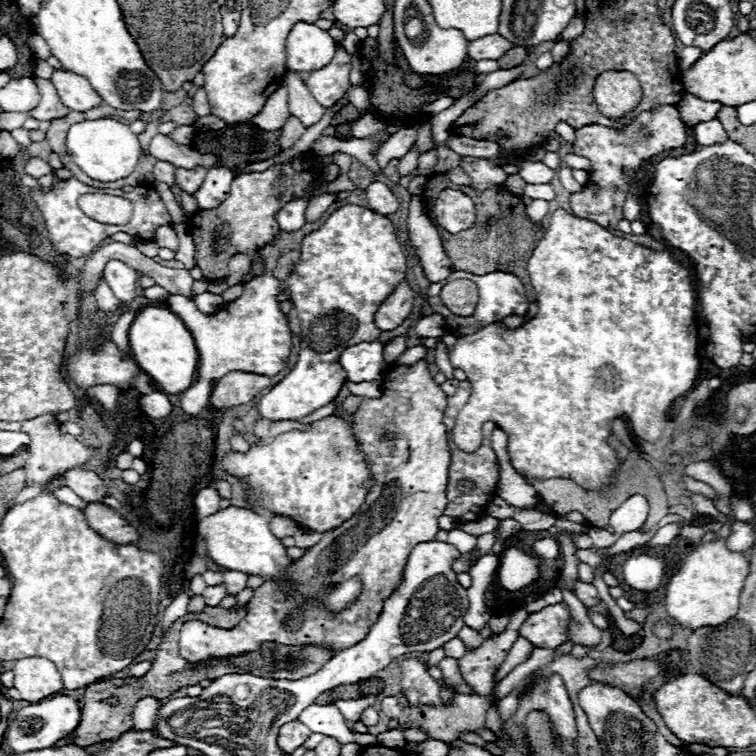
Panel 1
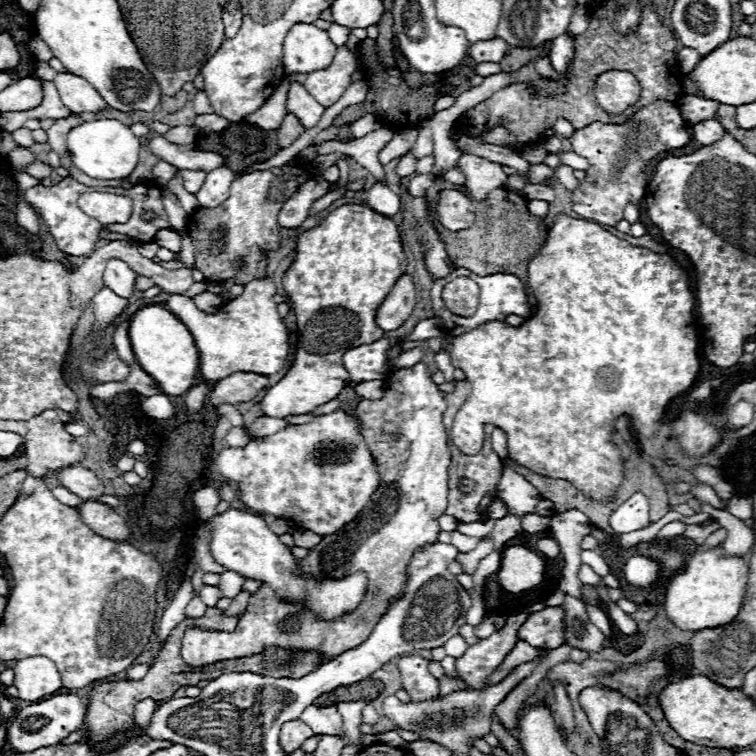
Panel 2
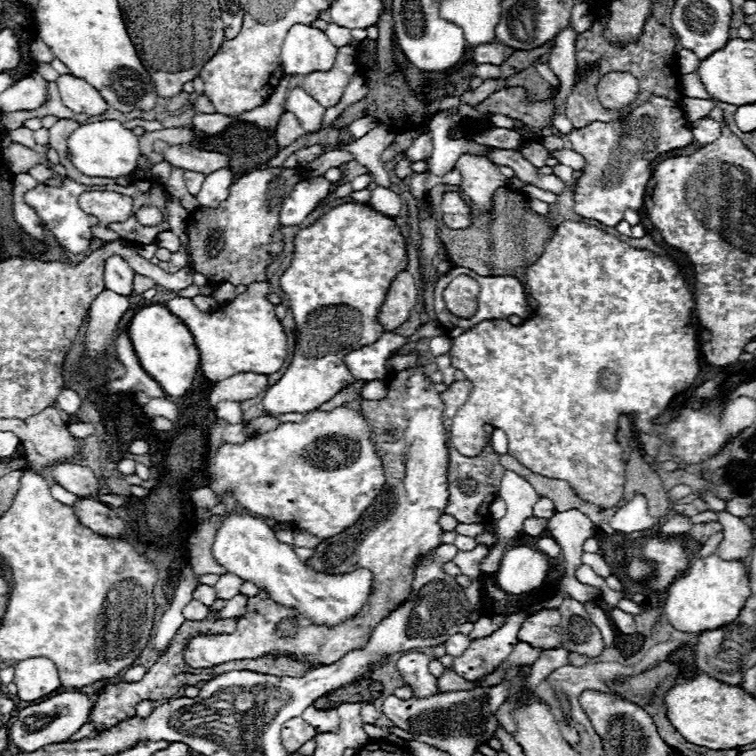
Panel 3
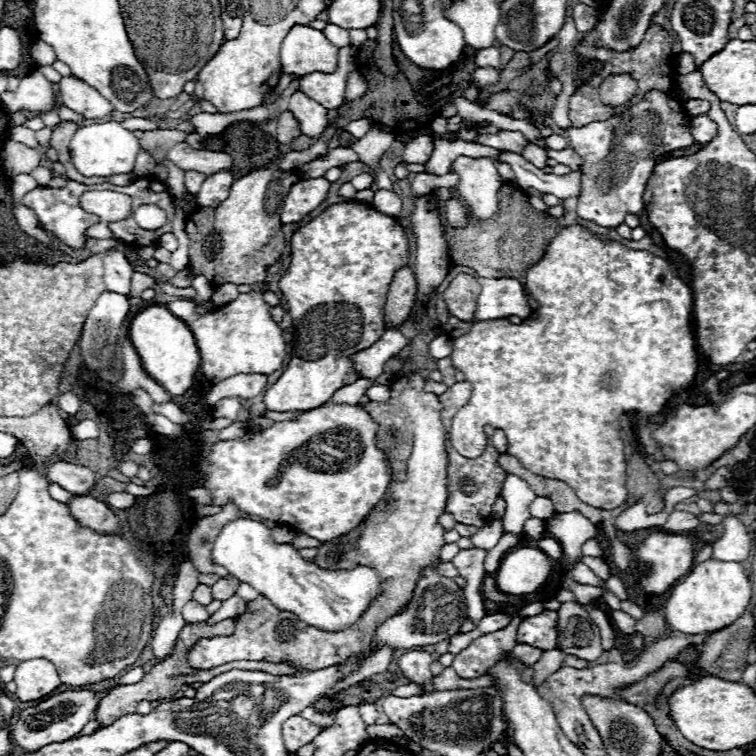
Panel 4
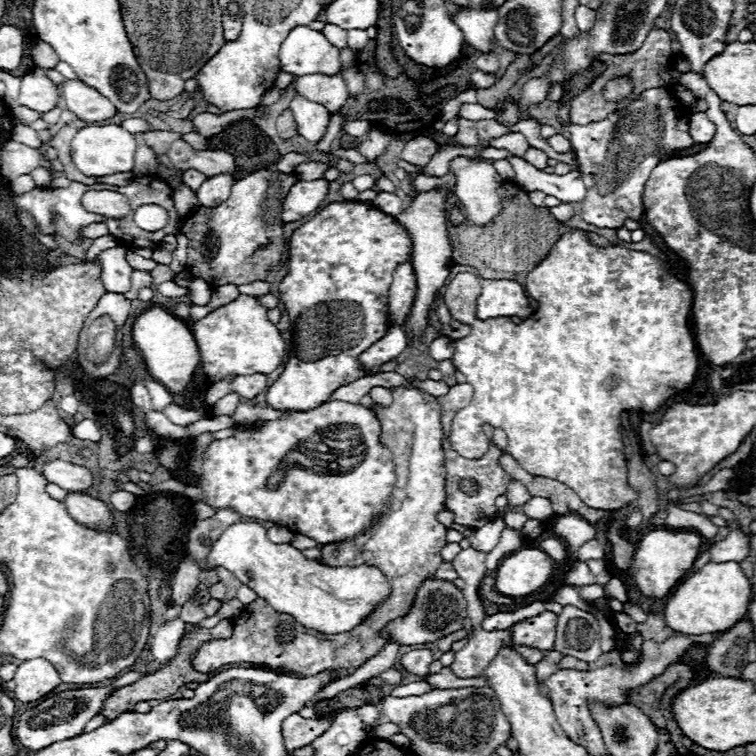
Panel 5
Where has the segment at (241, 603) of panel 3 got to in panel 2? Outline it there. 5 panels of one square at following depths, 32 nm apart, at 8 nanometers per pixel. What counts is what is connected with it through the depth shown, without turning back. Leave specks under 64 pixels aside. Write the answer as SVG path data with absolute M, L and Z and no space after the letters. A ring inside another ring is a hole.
M240 592L240 594L234 598L234 602L228 606L226 614L240 614L240 612L244 612L244 610L246 610L246 604L248 604L248 598L250 598L250 596L252 596L250 592Z

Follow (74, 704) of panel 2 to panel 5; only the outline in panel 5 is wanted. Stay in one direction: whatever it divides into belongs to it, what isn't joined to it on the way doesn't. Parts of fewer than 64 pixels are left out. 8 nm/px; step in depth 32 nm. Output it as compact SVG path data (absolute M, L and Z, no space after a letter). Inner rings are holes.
M130 670L126 672L124 676L120 676L118 680L114 680L112 686L106 686L106 688L84 688L84 690L66 690L66 692L60 692L60 694L54 694L52 698L40 702L38 706L26 710L24 714L18 716L18 722L14 724L12 732L14 732L14 740L16 744L28 748L28 750L42 750L54 742L62 742L62 740L68 740L68 738L74 738L78 734L82 734L86 722L90 718L94 718L100 708L102 708L102 702L104 698L114 690L114 688L120 688L120 686L126 686L126 684L134 684L142 678L144 674L140 670Z

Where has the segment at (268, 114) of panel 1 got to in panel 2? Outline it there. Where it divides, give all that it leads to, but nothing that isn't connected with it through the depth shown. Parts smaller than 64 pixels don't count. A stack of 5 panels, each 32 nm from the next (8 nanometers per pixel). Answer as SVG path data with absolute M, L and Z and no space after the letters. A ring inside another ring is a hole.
M284 80L274 90L274 94L266 100L266 104L258 112L250 114L246 120L250 120L252 124L258 124L260 128L266 128L266 130L278 130L288 114L286 96L288 96L288 82Z

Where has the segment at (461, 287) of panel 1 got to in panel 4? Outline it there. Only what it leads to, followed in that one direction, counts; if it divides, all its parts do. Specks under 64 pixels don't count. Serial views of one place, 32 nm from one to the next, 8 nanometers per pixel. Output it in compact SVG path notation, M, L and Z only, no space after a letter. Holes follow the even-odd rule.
M458 274L444 290L444 300L452 316L460 320L472 320L476 312L476 286L478 280L468 274Z

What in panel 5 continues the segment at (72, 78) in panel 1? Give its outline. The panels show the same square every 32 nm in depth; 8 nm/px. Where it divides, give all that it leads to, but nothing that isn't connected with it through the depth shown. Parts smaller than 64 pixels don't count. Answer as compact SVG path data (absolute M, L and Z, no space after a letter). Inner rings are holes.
M64 80L60 84L62 104L72 110L82 122L102 122L116 114L114 104L106 100L98 90L90 88L82 80Z

